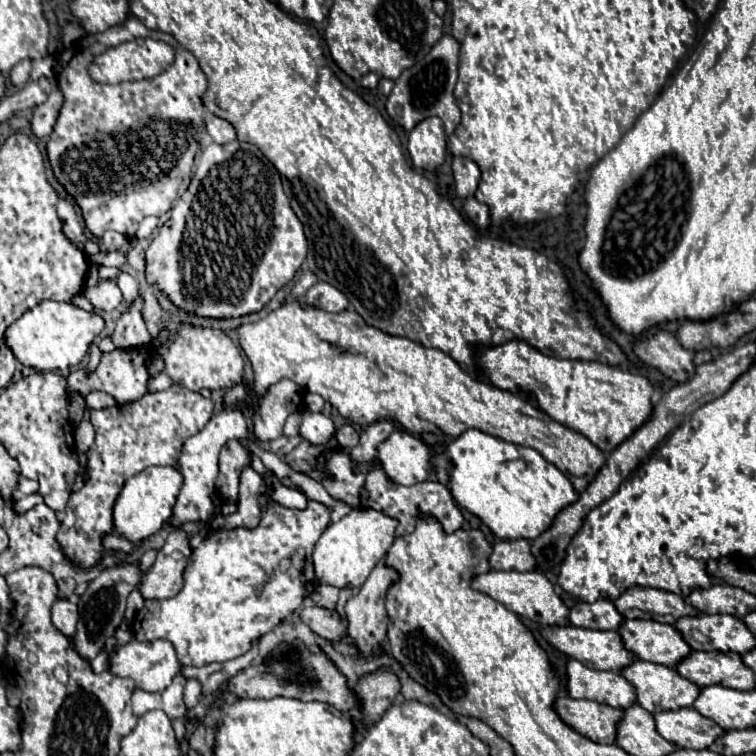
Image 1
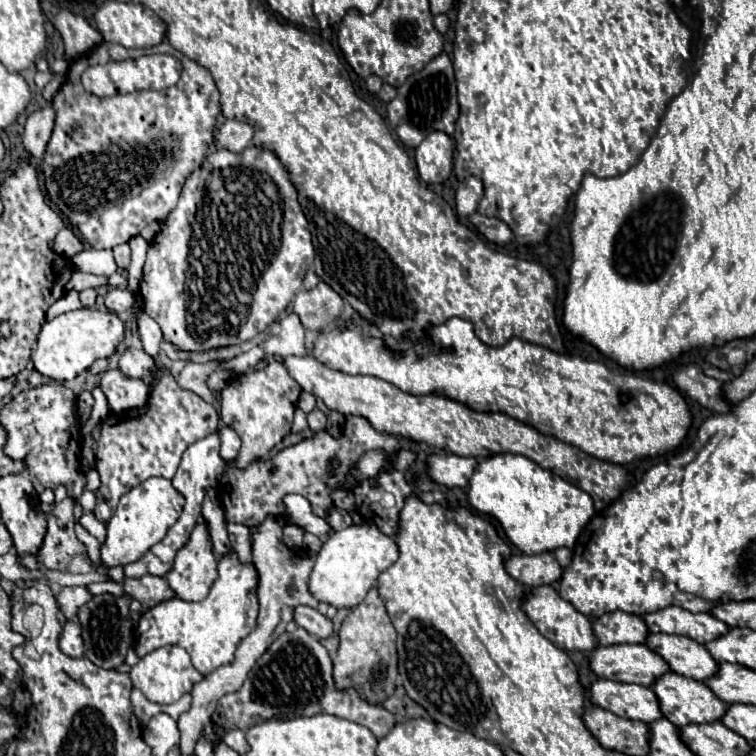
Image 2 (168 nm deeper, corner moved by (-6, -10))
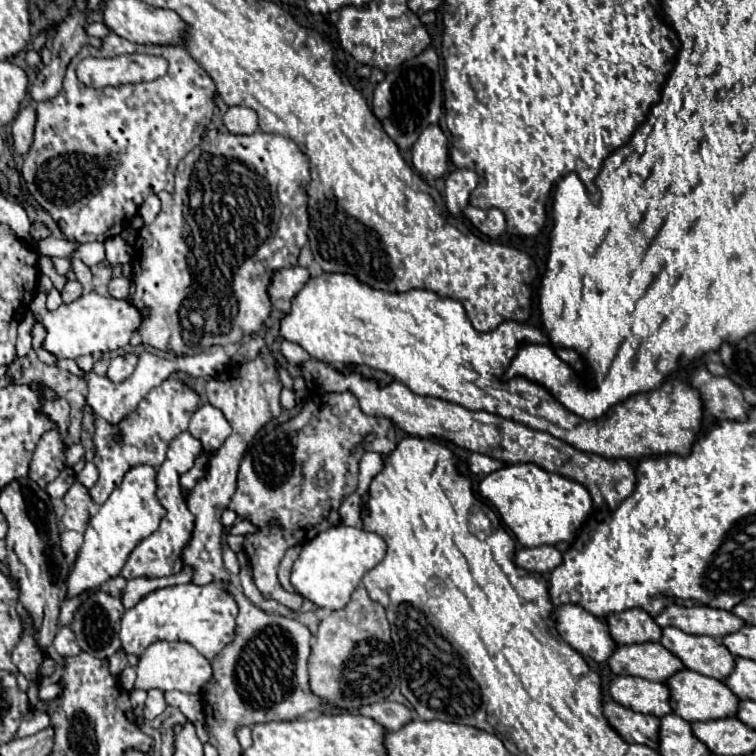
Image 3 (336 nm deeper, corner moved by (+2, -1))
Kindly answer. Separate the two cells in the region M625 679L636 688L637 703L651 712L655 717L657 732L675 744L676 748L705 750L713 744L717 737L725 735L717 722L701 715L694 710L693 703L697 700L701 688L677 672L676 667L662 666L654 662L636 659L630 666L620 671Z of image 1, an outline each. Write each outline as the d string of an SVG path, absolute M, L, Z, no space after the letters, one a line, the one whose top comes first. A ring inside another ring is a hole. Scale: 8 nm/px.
M636 659L630 666L620 671L620 674L636 688L636 704L640 704L642 708L653 715L659 712L693 707L693 703L697 700L701 691L697 684L693 684L687 678L681 676L676 667L669 668L669 666L662 666L662 664L646 662L645 660Z
M693 707L654 714L657 732L676 748L705 750L717 737L725 735L717 722L701 715Z

